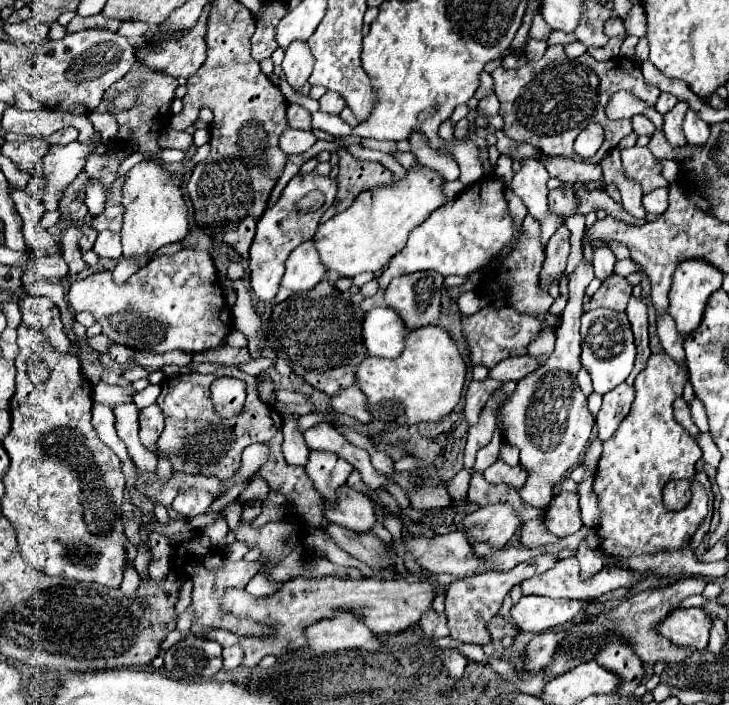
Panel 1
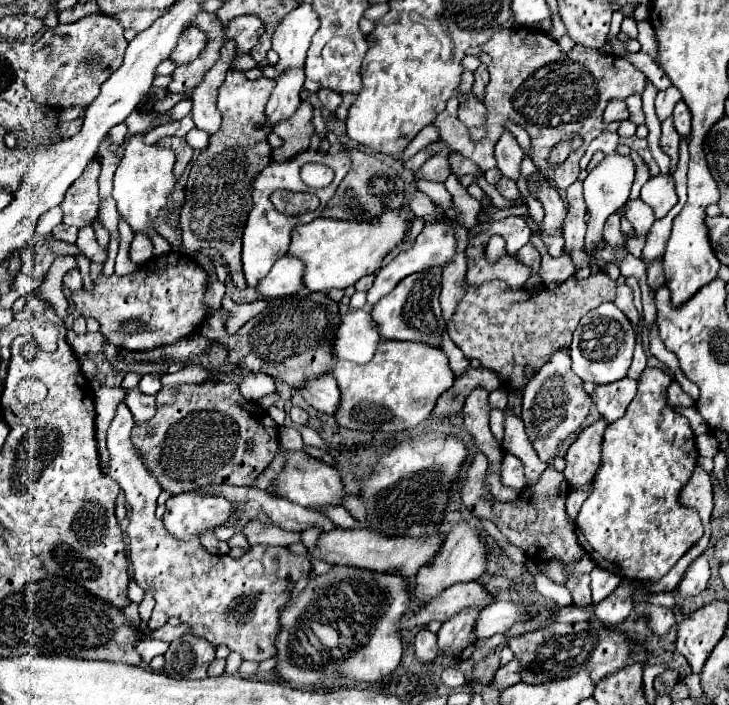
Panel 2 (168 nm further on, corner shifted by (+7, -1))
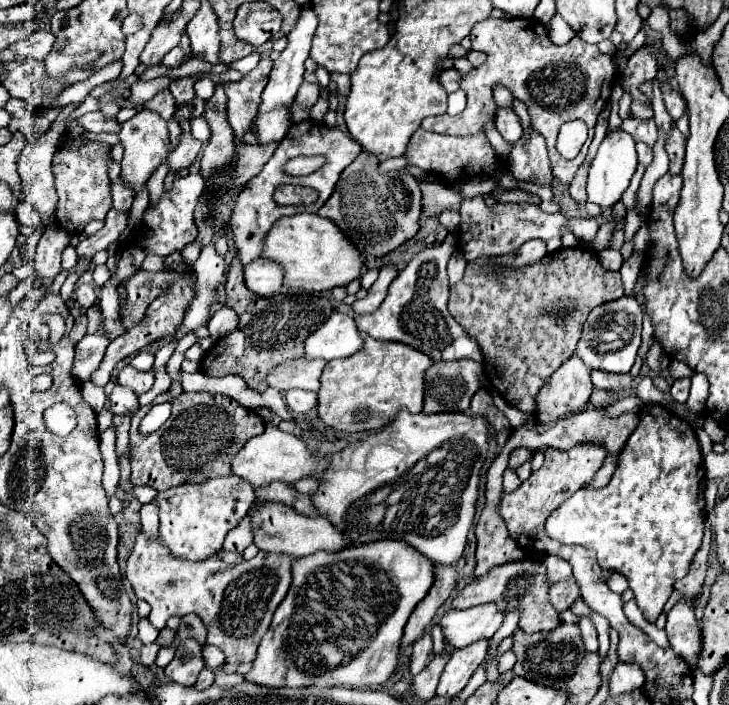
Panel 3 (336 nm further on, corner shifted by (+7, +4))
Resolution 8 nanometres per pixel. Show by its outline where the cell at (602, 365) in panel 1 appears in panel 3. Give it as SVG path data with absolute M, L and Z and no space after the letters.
M634 295L604 303L590 311L588 321L584 323L582 339L576 349L576 357L580 357L590 369L602 369L608 373L628 373L638 355L640 333L642 333L642 307Z

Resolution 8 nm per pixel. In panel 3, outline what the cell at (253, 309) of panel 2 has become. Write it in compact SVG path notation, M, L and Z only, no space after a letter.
M222 307L214 313L214 317L208 321L208 331L210 331L210 337L212 339L220 339L224 337L226 333L234 331L238 325L238 315L228 309L228 307Z

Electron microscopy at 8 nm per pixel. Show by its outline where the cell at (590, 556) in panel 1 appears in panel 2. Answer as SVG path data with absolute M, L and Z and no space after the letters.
M572 574L566 582L566 588L570 590L576 606L592 604L592 600L590 600L590 576L588 574Z

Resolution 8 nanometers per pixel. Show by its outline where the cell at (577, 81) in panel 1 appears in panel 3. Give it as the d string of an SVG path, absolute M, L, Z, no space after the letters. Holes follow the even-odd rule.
M534 17L528 19L484 19L470 33L472 49L484 51L488 59L462 77L460 87L466 91L468 105L456 115L436 115L422 121L426 131L442 133L442 135L476 135L482 133L482 125L488 117L494 117L496 103L492 99L492 85L504 83L514 97L526 103L528 113L532 117L532 127L546 137L548 155L552 163L552 173L564 183L570 183L582 161L586 159L588 145L594 137L594 125L600 109L610 97L612 83L616 79L614 61L610 55L598 51L598 45L588 45L580 37L574 37L566 45L554 45L548 37L548 29L544 23L536 23ZM564 117L564 121L558 121ZM582 119L588 125L588 141L584 143L580 155L576 159L564 159L556 151L558 129L566 121Z

